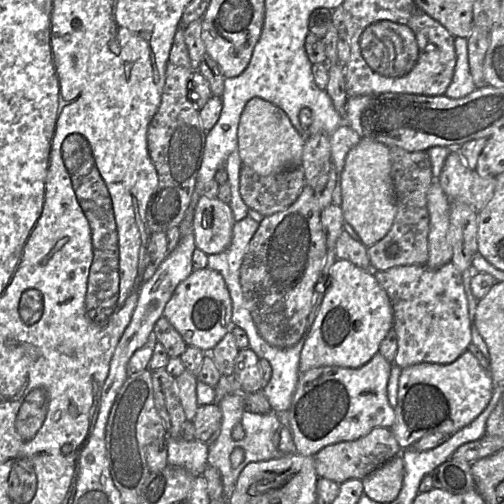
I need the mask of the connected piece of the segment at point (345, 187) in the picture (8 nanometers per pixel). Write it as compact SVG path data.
M361 138L345 158L341 173L341 192L340 207L344 221L353 227L366 247L374 245L386 236L397 213L389 148L371 139Z

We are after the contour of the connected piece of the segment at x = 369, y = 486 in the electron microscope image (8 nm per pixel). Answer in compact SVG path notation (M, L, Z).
M400 453L362 480L364 494L375 502L392 502L400 493L404 475L404 461Z

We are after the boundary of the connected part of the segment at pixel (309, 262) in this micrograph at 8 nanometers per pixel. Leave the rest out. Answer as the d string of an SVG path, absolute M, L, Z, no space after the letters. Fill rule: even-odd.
M305 185L297 200L289 208L264 217L248 244L240 268L241 287L259 335L272 346L292 347L304 334L308 316L314 305L315 286L325 265L327 253L321 211L314 189Z

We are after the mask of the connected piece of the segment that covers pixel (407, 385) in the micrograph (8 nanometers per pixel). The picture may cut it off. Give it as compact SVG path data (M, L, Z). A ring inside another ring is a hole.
M466 350L450 364L420 363L402 369L399 377L395 422L389 428L401 449L422 437L445 433L453 435L477 418L490 402L494 382L473 354Z

